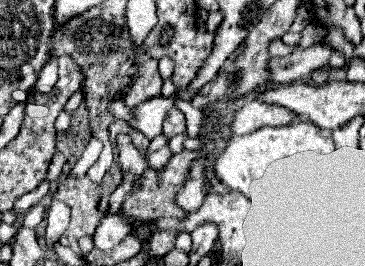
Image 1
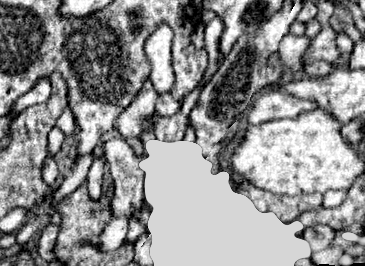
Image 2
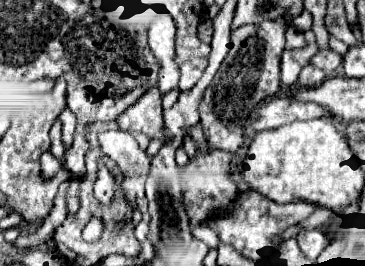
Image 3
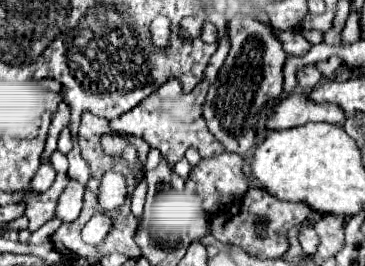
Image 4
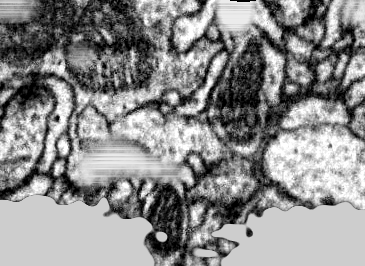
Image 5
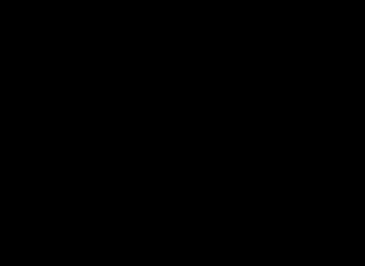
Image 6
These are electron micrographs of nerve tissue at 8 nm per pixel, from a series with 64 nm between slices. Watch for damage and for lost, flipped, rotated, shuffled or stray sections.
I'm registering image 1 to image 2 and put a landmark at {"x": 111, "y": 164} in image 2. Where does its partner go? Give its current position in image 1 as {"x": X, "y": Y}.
{"x": 116, "y": 156}

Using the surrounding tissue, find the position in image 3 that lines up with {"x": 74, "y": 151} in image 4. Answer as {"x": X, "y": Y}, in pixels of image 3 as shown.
{"x": 74, "y": 151}

